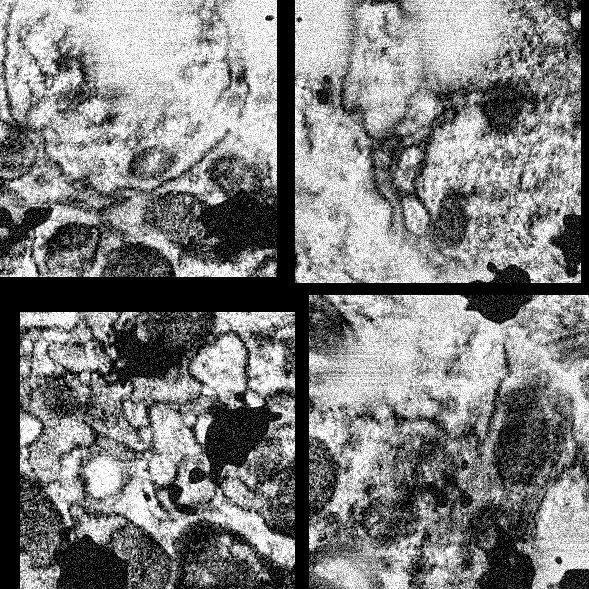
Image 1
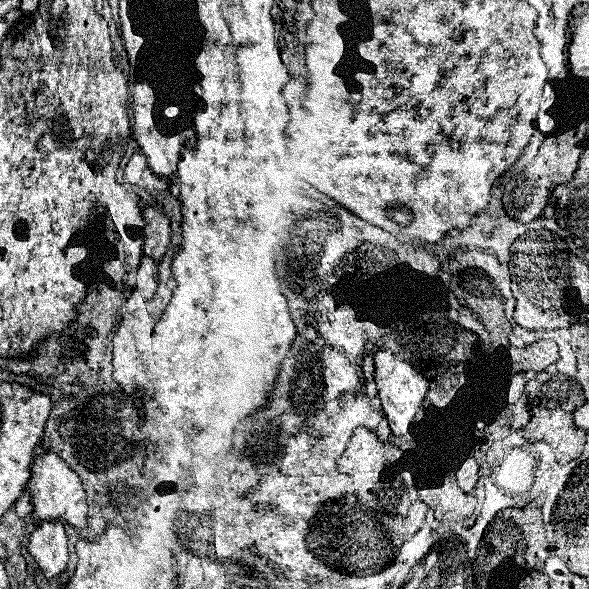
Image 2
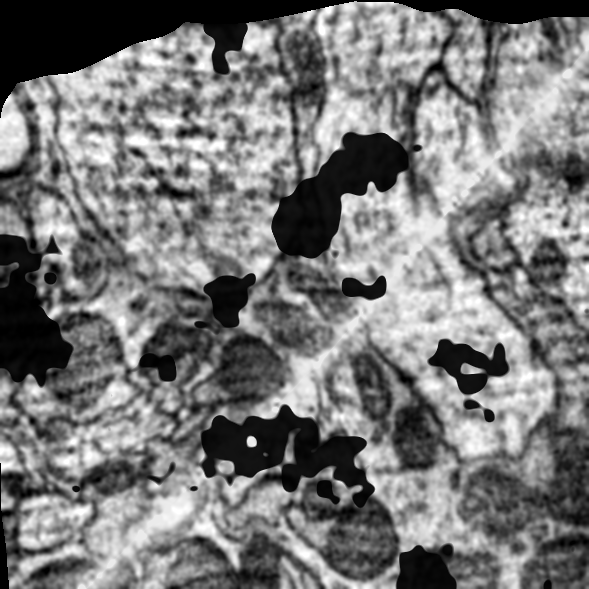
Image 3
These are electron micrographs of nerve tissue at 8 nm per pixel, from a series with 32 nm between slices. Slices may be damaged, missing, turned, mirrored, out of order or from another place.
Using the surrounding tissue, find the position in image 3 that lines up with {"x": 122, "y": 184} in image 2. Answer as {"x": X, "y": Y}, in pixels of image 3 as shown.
{"x": 524, "y": 191}

